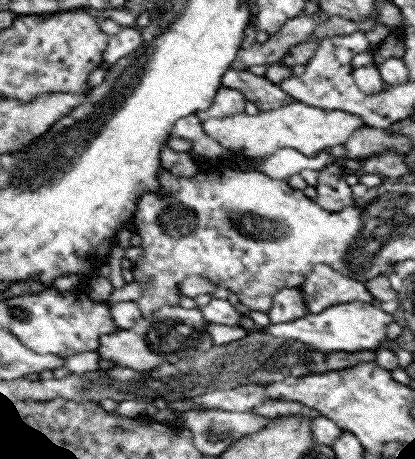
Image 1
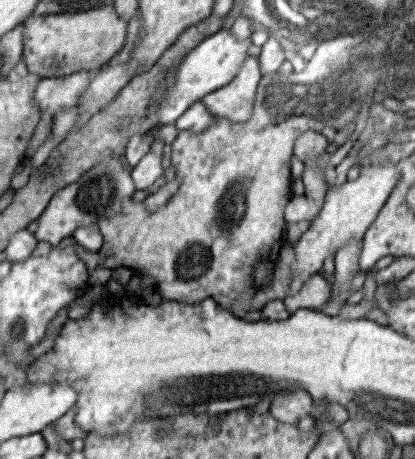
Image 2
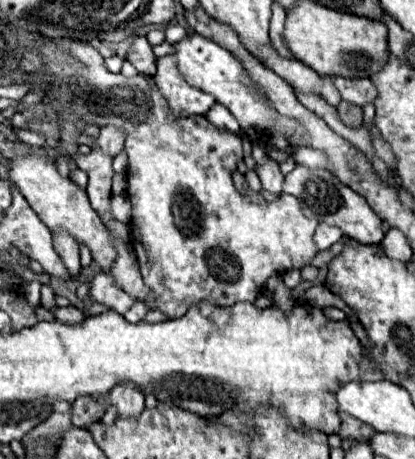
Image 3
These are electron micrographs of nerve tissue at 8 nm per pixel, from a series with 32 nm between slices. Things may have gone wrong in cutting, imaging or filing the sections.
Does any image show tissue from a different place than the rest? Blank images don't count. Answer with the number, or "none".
none

